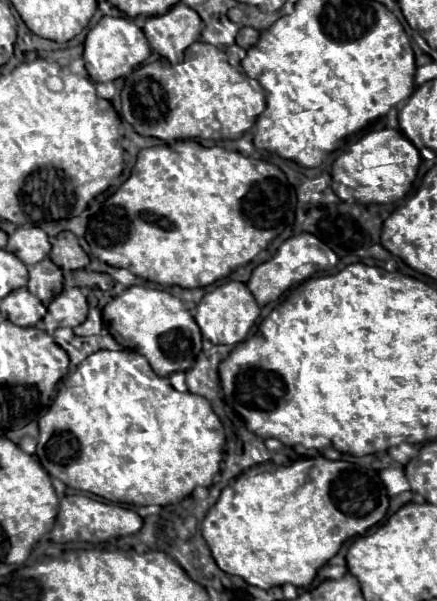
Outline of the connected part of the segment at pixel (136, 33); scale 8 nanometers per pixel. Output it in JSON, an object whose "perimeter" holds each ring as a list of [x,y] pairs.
{"perimeter":[[[102,17],[100,23],[88,31],[84,41],[84,63],[88,75],[98,81],[114,81],[128,75],[136,65],[144,63],[150,55],[150,45],[133,19],[127,17]]]}

